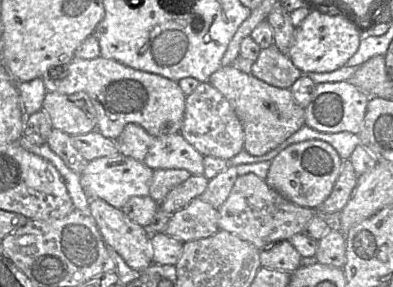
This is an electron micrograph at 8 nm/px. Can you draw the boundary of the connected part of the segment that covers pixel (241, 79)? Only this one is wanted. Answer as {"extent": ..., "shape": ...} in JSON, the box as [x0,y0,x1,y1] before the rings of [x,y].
{"extent":[208,65,305,156],"shape":[[[232,65],[221,66],[208,82],[230,103],[244,130],[244,150],[262,156],[279,146],[305,125],[305,108],[299,106],[290,89],[281,89],[246,74]]]}

